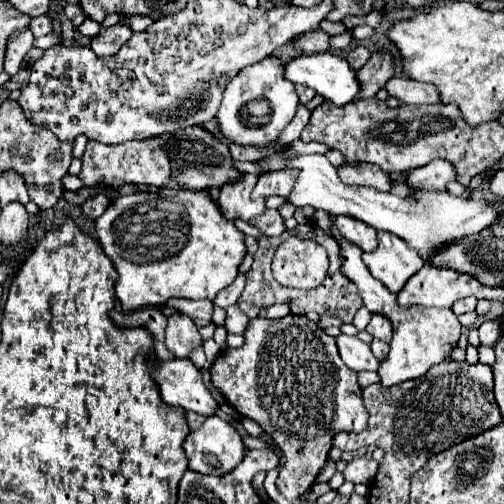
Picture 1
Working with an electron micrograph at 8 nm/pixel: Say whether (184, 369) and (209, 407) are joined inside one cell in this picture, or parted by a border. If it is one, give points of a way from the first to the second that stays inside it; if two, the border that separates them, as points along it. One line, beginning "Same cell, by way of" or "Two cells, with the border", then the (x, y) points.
Same cell, by way of (204, 404)

